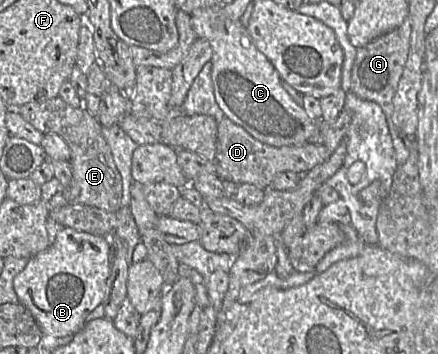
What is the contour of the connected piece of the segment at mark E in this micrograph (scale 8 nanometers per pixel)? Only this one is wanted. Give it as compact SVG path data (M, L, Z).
M59 96L41 103L26 103L19 108L18 112L35 129L42 134L56 133L68 145L70 149L70 163L72 179L69 186L63 189L68 204L82 204L102 209L107 212L116 212L121 208L122 178L114 163L111 150L101 133L102 126L84 107L74 108L63 101Z

